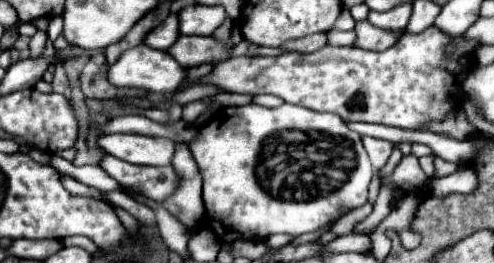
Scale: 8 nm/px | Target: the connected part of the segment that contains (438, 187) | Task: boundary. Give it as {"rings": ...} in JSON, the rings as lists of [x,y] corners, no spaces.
{"rings":[[[460,167],[452,175],[428,179],[428,191],[432,195],[448,195],[448,193],[472,193],[478,189],[478,177],[470,167]]]}

